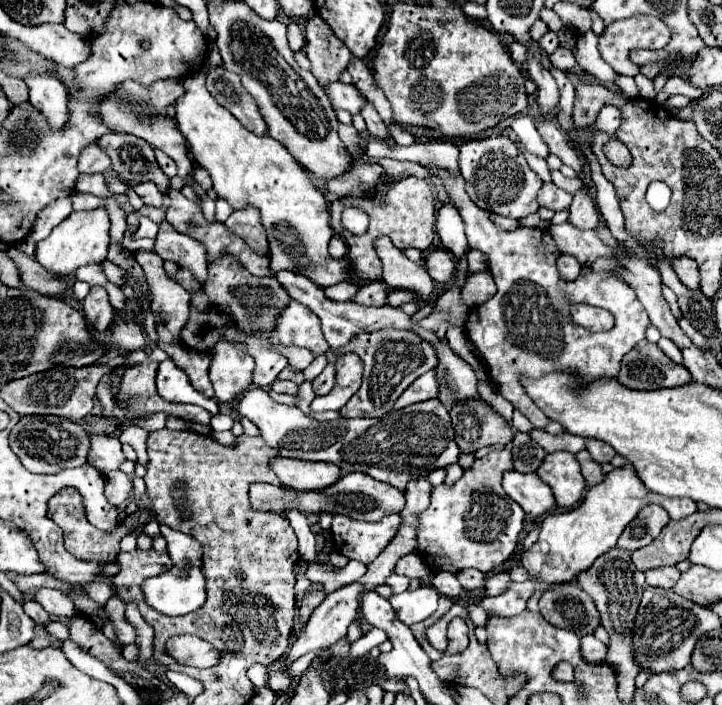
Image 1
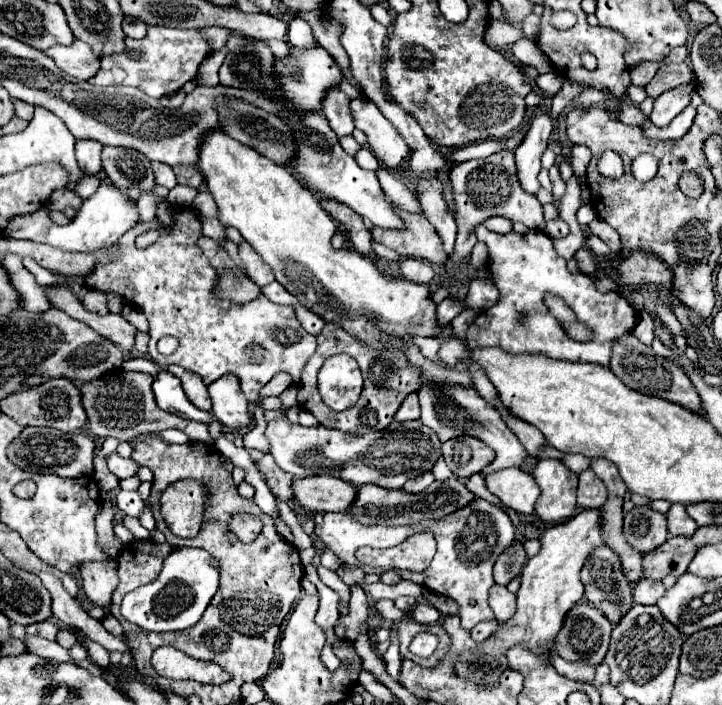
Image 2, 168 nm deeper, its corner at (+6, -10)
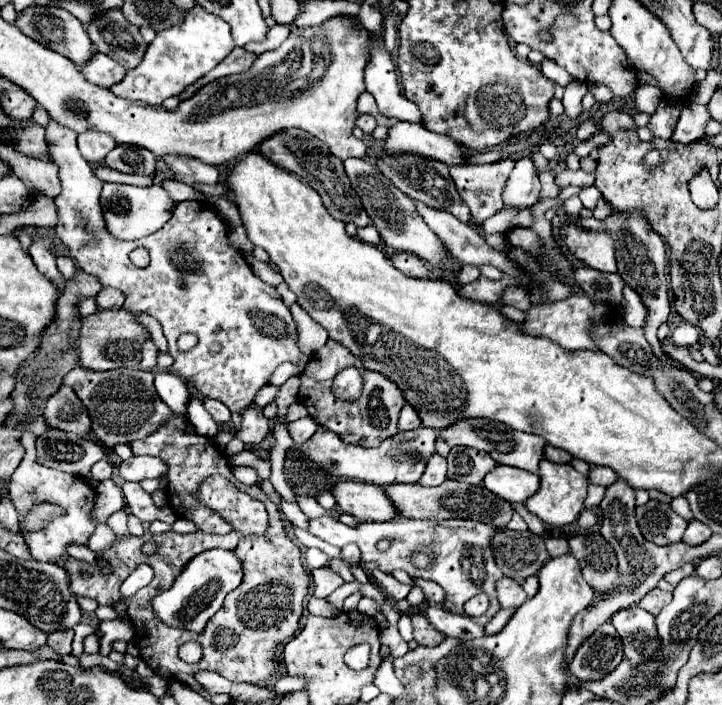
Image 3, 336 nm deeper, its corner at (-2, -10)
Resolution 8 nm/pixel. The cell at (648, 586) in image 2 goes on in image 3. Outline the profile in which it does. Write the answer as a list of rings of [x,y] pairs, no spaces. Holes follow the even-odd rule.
[[[655,588],[655,590],[651,590],[651,592],[645,594],[645,598],[639,602],[639,608],[643,608],[643,610],[647,610],[649,614],[657,616],[659,610],[661,610],[669,600],[671,600],[671,592],[663,592],[663,590]]]

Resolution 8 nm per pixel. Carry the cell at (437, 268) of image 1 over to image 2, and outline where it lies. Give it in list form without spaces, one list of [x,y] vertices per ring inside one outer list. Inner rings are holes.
[[[403,258],[399,262],[401,274],[405,280],[417,282],[417,284],[431,284],[435,278],[435,270],[427,260],[415,260],[415,258]]]

